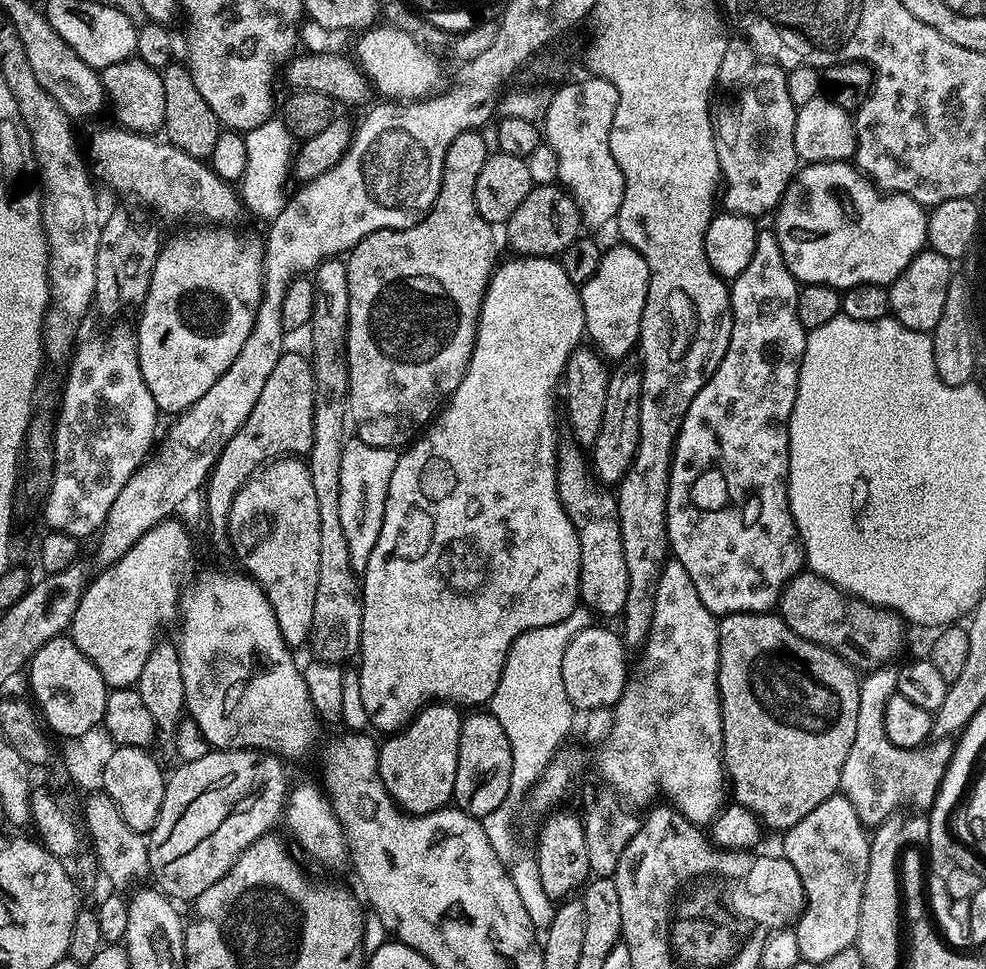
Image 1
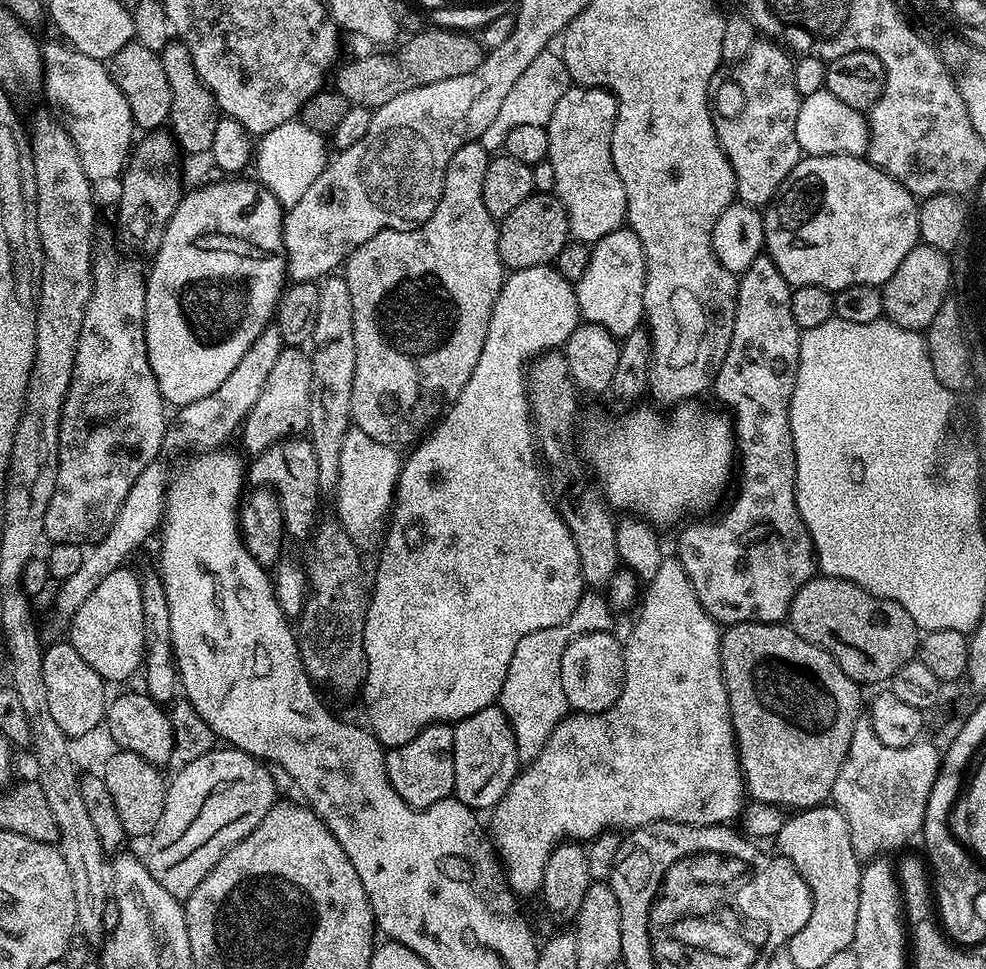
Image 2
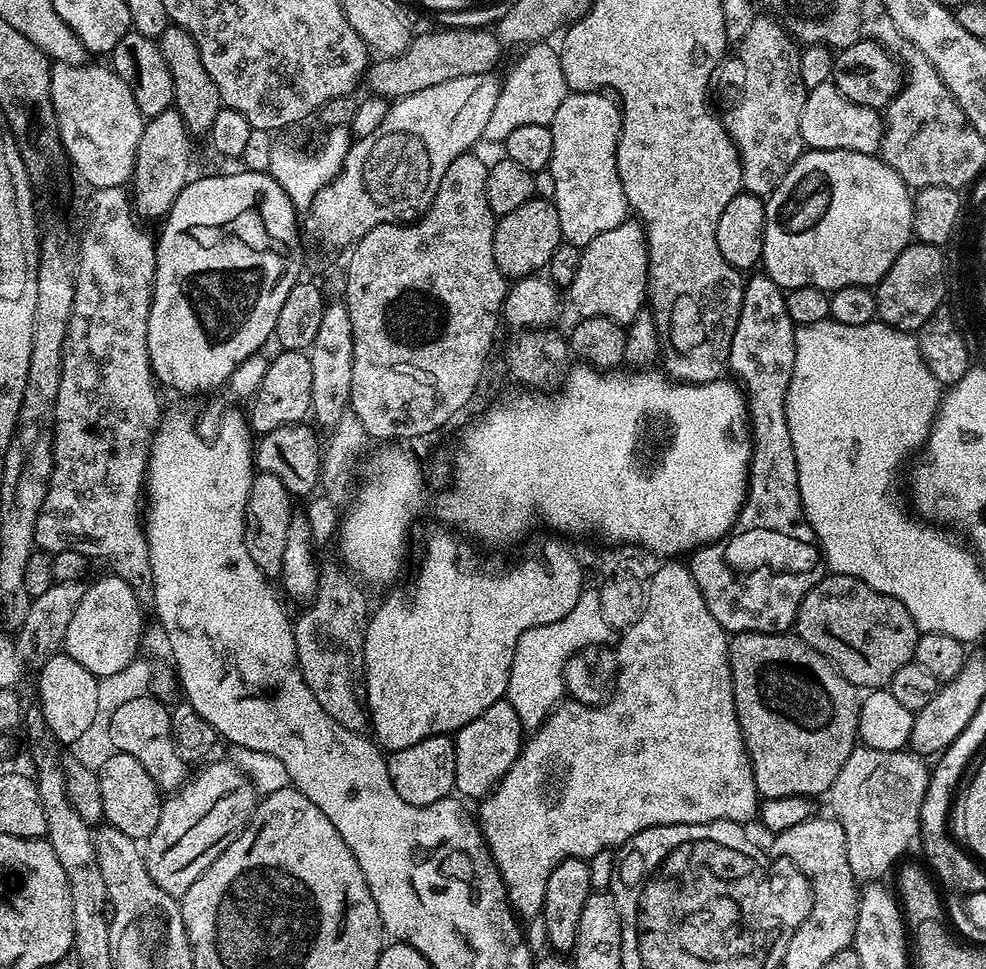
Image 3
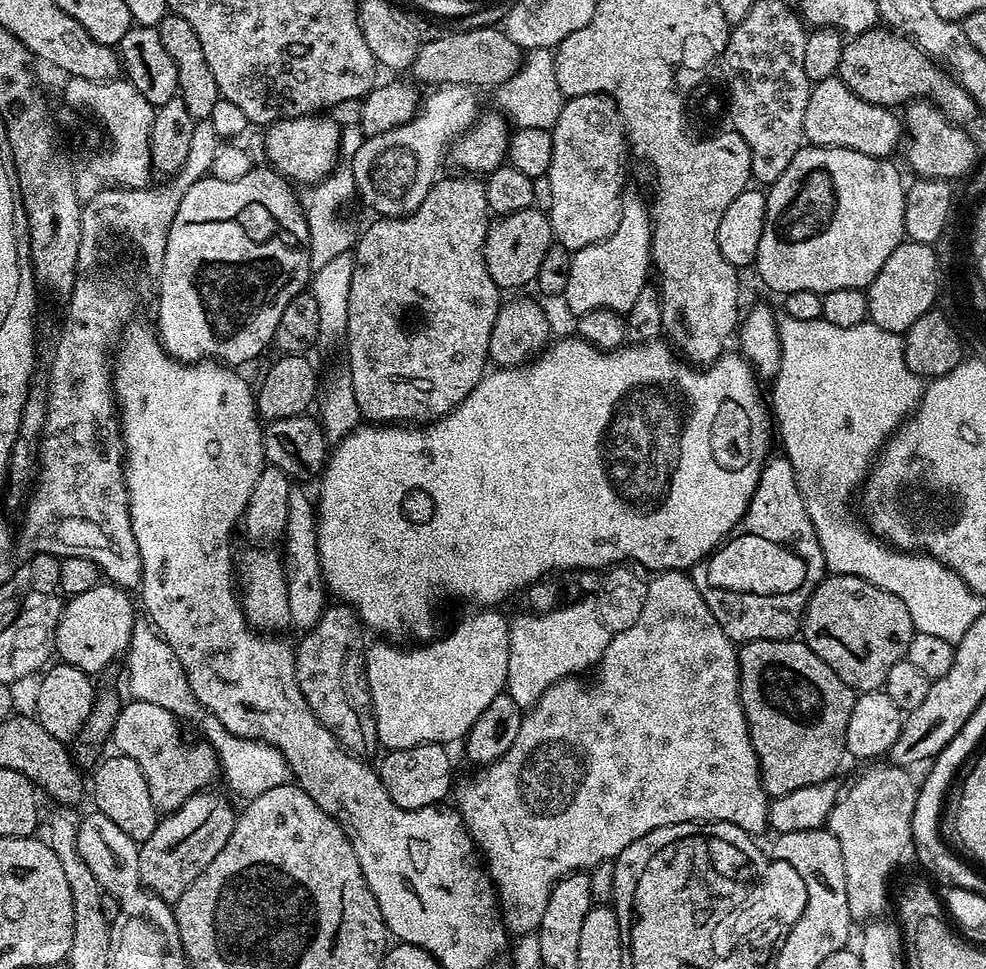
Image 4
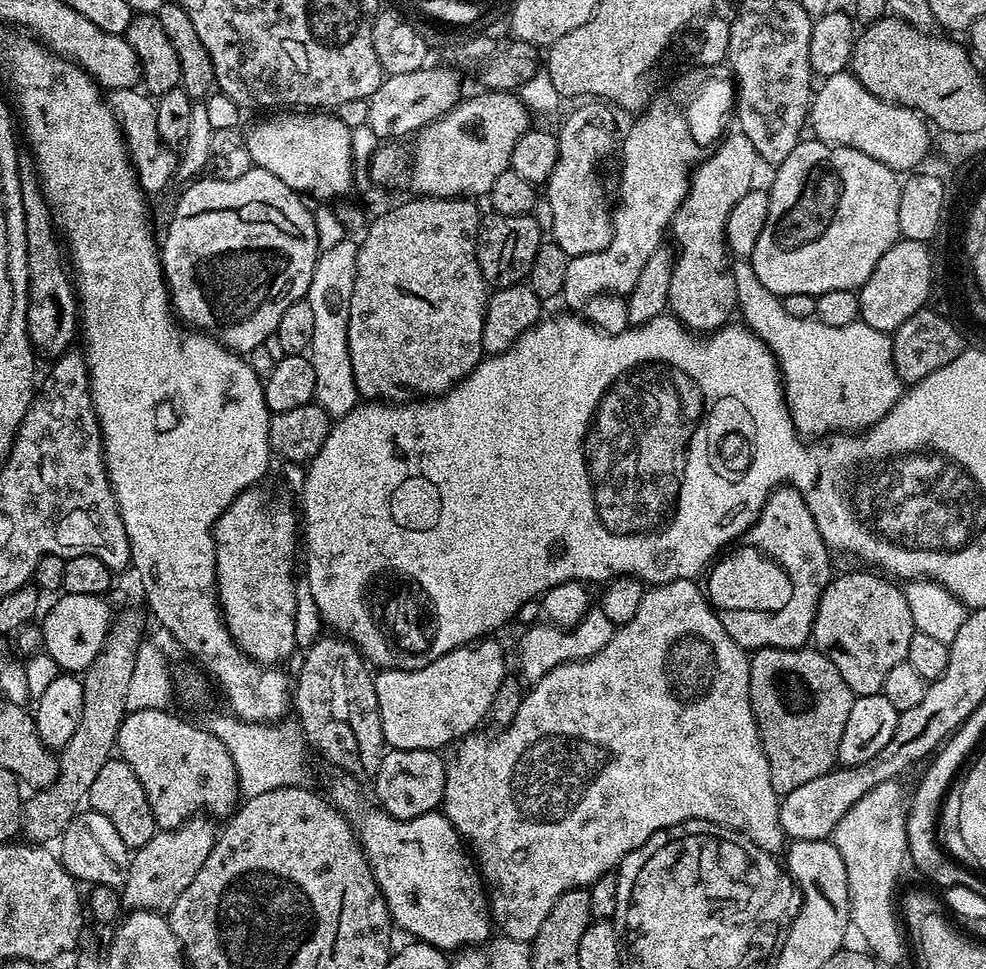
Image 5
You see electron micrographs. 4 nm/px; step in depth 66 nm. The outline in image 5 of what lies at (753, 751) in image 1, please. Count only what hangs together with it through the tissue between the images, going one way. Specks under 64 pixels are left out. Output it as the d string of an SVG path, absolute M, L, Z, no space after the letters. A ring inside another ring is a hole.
M815 647L802 648L758 648L751 653L750 666L750 706L758 726L762 750L770 766L770 786L774 786L776 795L790 794L790 790L831 772L837 767L838 742L842 742L842 730L850 719L850 706L854 693L850 686L834 670L834 662L826 658Z

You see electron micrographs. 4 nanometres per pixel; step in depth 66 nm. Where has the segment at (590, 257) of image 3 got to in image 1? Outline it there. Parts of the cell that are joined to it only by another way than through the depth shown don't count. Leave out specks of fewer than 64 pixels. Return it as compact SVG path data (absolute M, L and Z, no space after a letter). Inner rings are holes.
M616 242L613 248L603 249L598 270L580 288L587 339L609 361L615 362L629 355L640 343L640 323L646 306L649 278L646 258L642 258L642 254L629 244Z

